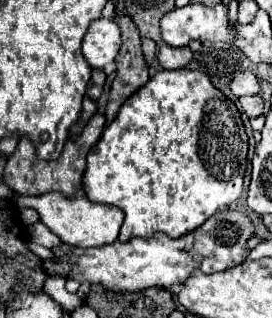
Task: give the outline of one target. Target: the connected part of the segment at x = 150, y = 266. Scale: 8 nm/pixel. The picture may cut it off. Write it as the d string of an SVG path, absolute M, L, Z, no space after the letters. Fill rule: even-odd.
M224 209L216 213L216 217L210 217L200 229L186 233L184 237L170 239L164 233L154 233L152 237L132 239L128 243L110 243L104 247L70 247L62 245L58 247L60 263L56 261L44 261L44 269L48 275L64 275L72 277L78 283L98 283L104 285L104 289L112 291L140 291L146 287L164 287L170 289L174 283L184 281L190 277L194 269L202 269L204 273L212 271L224 271L230 267L240 265L248 257L248 239L254 235L254 223L240 211Z

